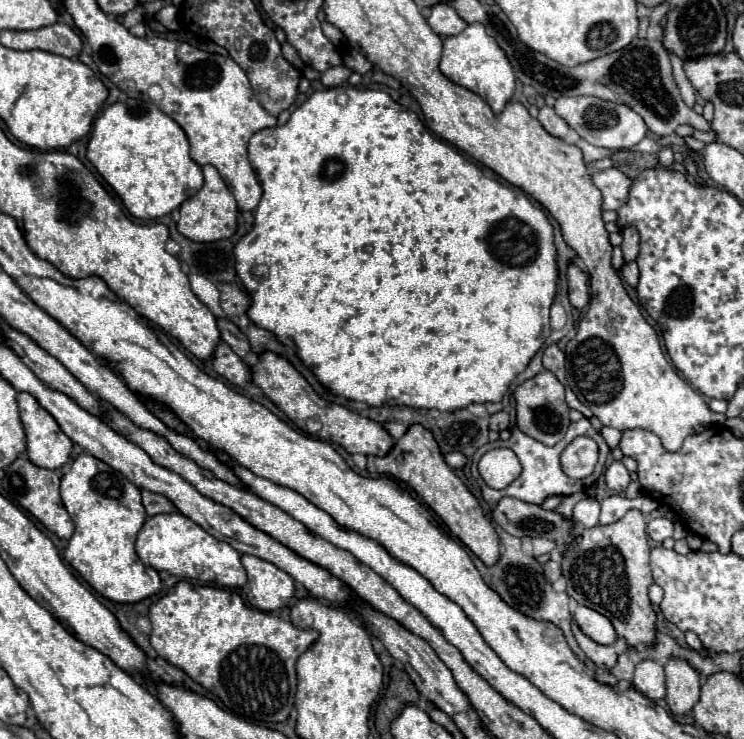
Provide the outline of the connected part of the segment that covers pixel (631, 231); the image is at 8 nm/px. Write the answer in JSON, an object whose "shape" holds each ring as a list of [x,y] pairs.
{"shape":[[[624,227],[624,229],[622,229],[622,237],[624,237],[624,243],[622,243],[624,261],[636,259],[638,249],[640,249],[640,235],[638,235],[636,227]]]}

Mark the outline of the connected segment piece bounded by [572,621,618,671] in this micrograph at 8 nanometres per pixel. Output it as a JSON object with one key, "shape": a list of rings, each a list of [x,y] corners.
{"shape":[[[572,621],[572,633],[574,633],[574,637],[576,637],[580,649],[586,653],[586,657],[592,659],[600,669],[610,671],[610,669],[614,667],[618,655],[616,655],[616,651],[614,651],[612,645],[600,645],[600,643],[592,641],[590,637],[586,637],[586,635],[582,633],[582,629],[580,629],[574,621]]]}

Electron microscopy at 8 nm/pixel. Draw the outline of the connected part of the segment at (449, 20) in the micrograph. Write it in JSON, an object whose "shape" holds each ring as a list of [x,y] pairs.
{"shape":[[[438,3],[438,5],[432,7],[432,11],[428,15],[428,25],[440,37],[448,37],[448,35],[456,35],[456,33],[464,31],[464,27],[468,23],[464,19],[460,19],[458,13],[450,5]]]}

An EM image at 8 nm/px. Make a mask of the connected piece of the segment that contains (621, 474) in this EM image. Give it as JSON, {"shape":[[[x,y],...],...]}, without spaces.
{"shape":[[[612,461],[612,463],[606,467],[604,481],[606,481],[608,489],[622,493],[622,491],[628,487],[628,483],[630,483],[630,473],[628,473],[628,469],[626,469],[620,461]]]}

